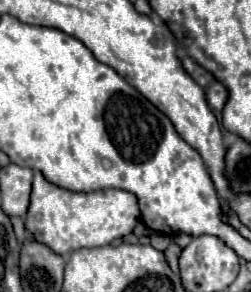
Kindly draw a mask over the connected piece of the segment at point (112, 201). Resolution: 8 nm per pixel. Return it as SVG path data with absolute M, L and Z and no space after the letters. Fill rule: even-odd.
M36 170L32 182L30 206L24 218L26 230L34 232L34 240L46 244L52 252L66 256L78 248L106 246L124 234L130 234L140 220L134 194L126 190L98 190L98 192L70 192L44 180Z

